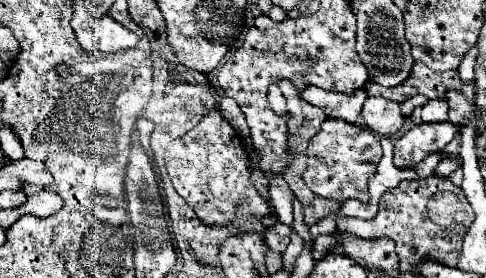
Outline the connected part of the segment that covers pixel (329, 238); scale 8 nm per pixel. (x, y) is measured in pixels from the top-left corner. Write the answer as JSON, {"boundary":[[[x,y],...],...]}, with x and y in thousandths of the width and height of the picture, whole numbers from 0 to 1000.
{"boundary":[[[654,845],[646,860],[646,888],[642,888],[642,924],[650,939],[658,939],[663,924],[671,924],[687,888],[695,881],[695,860],[687,845]]]}

